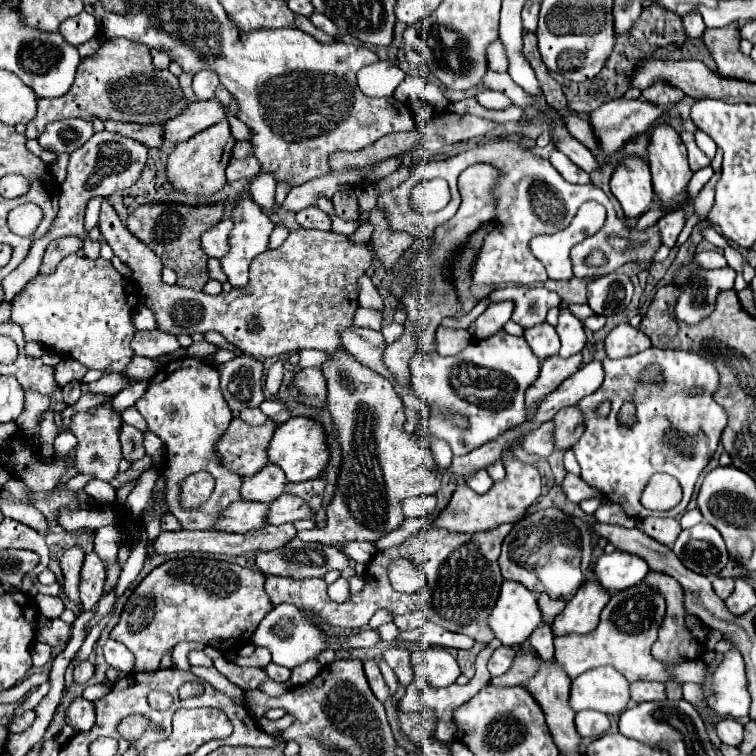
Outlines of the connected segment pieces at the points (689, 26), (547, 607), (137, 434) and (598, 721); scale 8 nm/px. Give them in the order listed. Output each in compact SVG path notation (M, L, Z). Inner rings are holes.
M690 12L688 16L684 16L684 34L688 38L700 38L704 32L704 22L700 20L700 16L696 16L696 12Z
M541 593L538 605L540 610L542 610L542 614L544 614L544 618L546 618L548 624L550 624L550 622L554 620L554 616L566 606L566 600L564 600L564 598L552 599L546 593Z
M122 422L120 444L122 444L122 454L126 460L134 462L134 460L140 460L146 454L142 442L144 442L144 434L138 428Z
M584 710L576 714L576 730L580 736L592 736L598 738L602 734L608 732L610 728L610 720L606 714L602 712L592 712L592 710Z

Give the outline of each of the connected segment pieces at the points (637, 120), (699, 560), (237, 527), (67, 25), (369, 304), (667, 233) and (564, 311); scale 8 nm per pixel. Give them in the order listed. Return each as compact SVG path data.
M618 98L608 104L602 104L590 114L592 132L600 144L600 154L612 154L620 150L630 136L646 132L654 120L662 116L662 108L644 100Z
M700 522L688 530L682 530L672 552L688 570L704 576L718 576L728 562L726 544L720 532L708 522Z
M246 500L232 502L214 522L214 530L220 532L248 532L264 526L264 514L268 512L268 504L254 504Z
M80 12L78 16L64 20L60 24L60 32L72 46L78 46L78 44L84 44L98 34L98 22L92 14Z
M368 276L360 278L360 300L358 302L360 302L360 306L370 308L370 310L378 310L378 312L384 308L384 300Z
M682 210L670 212L664 218L660 218L658 228L660 228L660 234L662 234L662 244L672 248L676 244L676 240L678 240L678 234L684 228L684 224L686 224L686 214Z
M560 308L556 332L558 332L560 340L562 340L562 348L560 348L562 358L578 354L586 344L584 326L580 324L580 320L568 308Z

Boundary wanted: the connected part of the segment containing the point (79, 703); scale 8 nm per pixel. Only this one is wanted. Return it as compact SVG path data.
M78 696L76 700L70 702L70 706L66 710L68 726L72 726L76 732L86 732L88 728L92 728L94 720L96 720L96 712L94 712L90 700L84 700L82 696Z

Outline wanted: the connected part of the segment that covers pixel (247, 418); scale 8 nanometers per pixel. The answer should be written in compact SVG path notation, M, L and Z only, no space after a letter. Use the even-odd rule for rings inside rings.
M259 407L245 408L240 412L240 417L251 426L259 426L267 421L267 416L262 413Z

